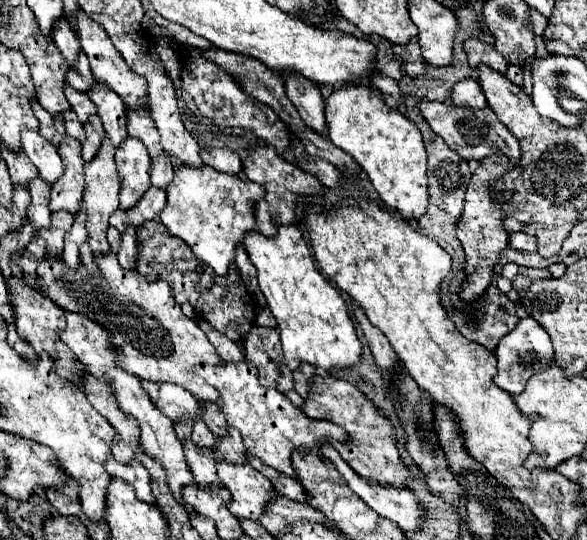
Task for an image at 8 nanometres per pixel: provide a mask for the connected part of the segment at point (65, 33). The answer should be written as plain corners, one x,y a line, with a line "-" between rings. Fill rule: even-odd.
60,17
60,21
54,23
54,27
52,27
52,39
58,45
58,49
62,51
64,59
70,65
74,65
76,57
78,57
78,51
80,51
80,43
76,41
74,31
72,31
72,27
68,25
68,21
64,17

